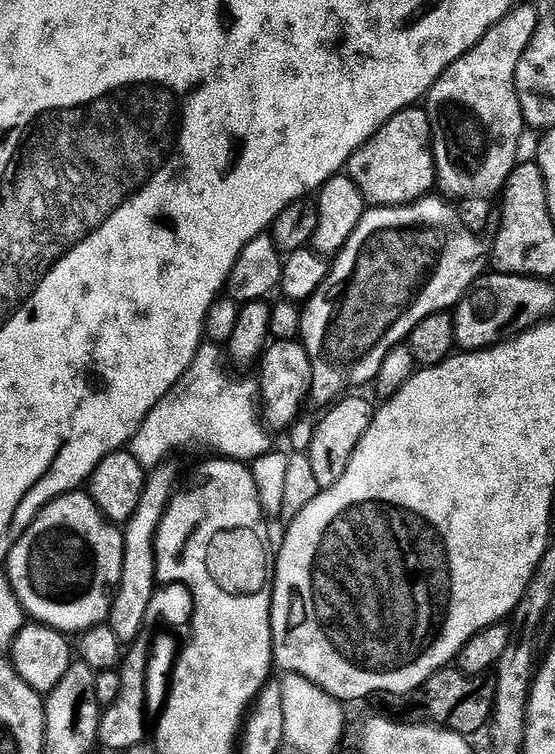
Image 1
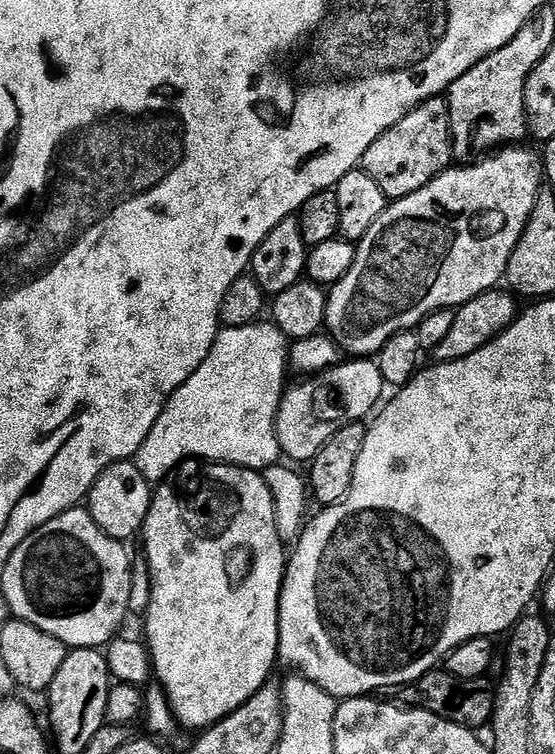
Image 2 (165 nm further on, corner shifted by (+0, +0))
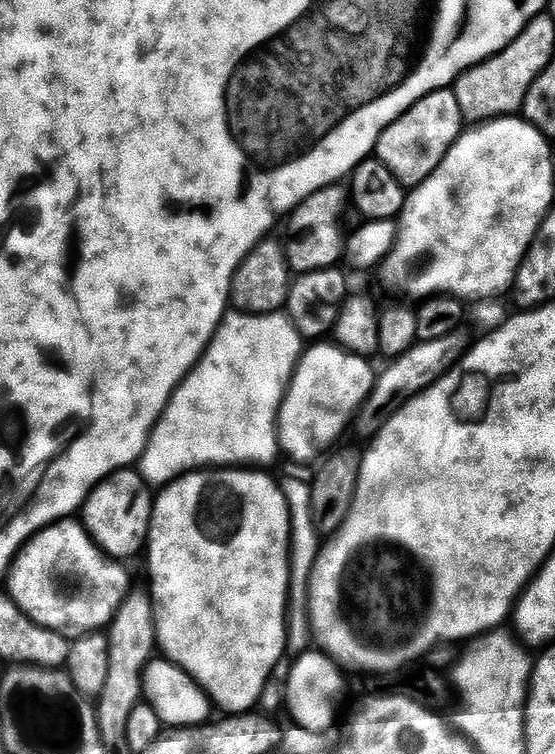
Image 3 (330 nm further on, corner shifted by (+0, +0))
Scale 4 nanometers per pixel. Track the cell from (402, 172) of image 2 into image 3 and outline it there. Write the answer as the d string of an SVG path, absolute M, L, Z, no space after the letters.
M439 88L426 98L414 102L410 110L406 110L382 134L376 143L375 159L380 160L398 178L398 182L406 190L417 188L438 166L442 166L442 158L454 146L461 132L465 131L466 121L458 106L458 98L452 88Z

